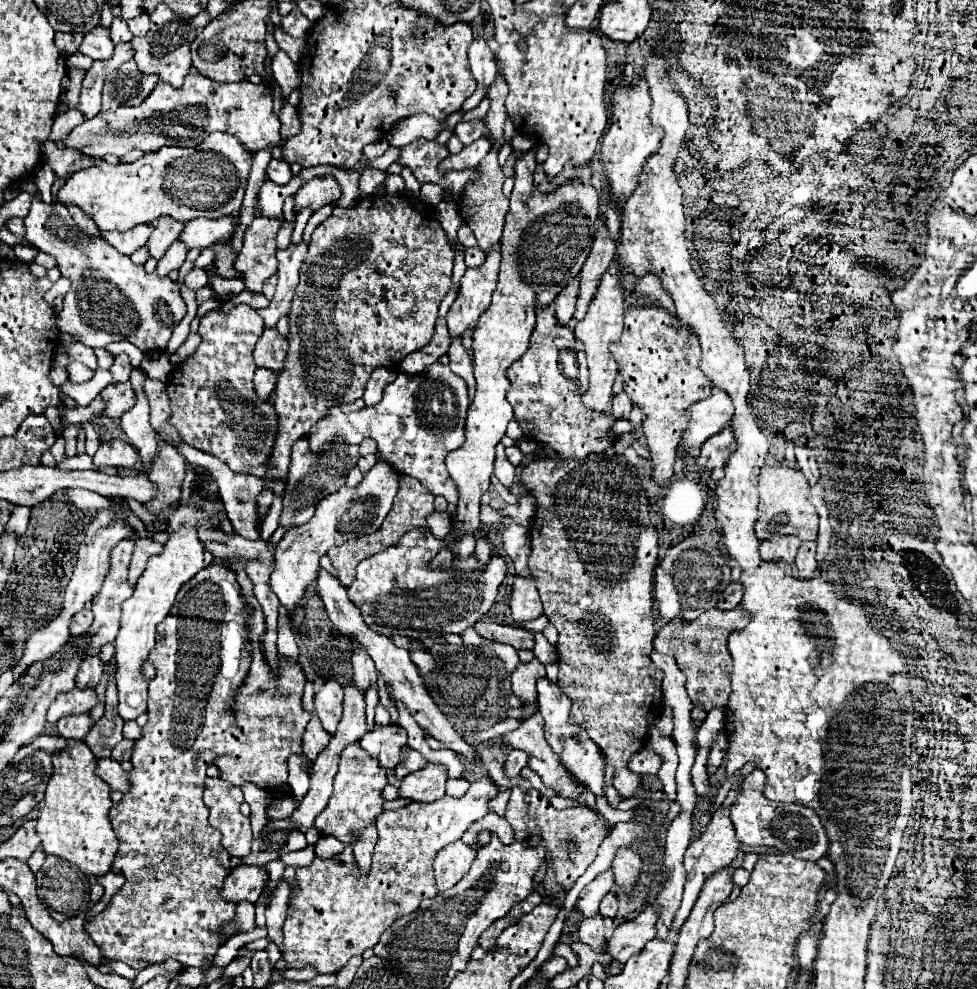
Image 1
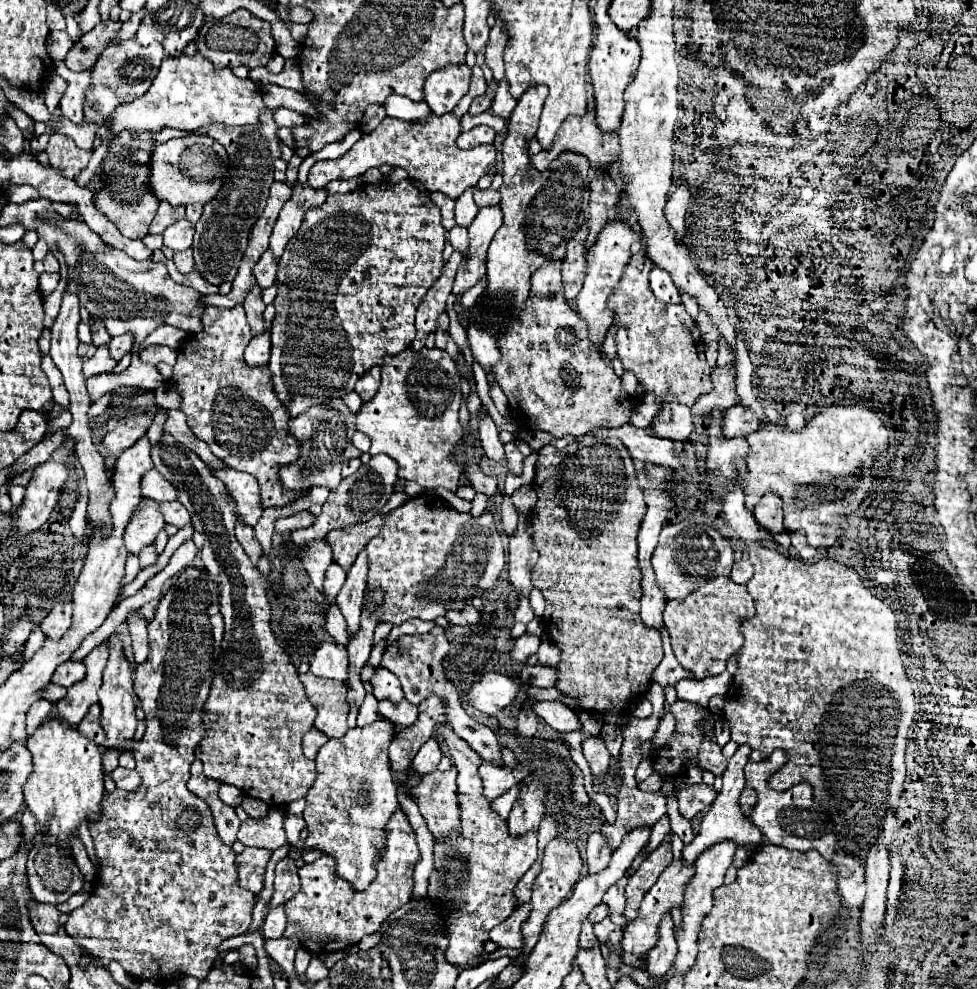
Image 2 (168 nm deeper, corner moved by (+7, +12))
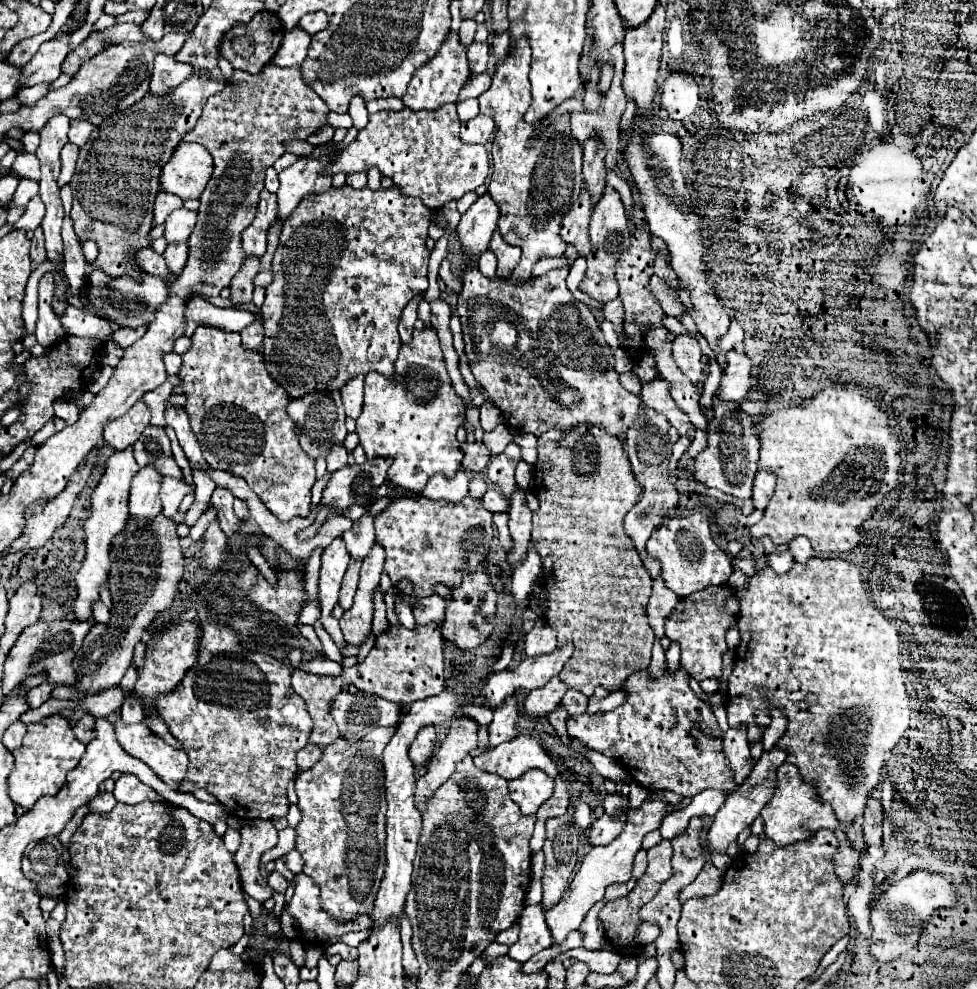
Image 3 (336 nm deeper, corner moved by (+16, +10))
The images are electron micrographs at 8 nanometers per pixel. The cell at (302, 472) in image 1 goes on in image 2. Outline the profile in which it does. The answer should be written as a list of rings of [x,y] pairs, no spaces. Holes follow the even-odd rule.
[[[327,400],[323,404],[313,406],[311,410],[299,414],[297,418],[289,420],[289,430],[301,442],[301,458],[287,468],[281,468],[281,482],[289,490],[299,488],[313,488],[313,486],[327,486],[329,490],[337,488],[341,482],[341,466],[349,458],[359,458],[361,450],[351,444],[355,434],[355,414],[347,408],[347,404],[337,400]]]

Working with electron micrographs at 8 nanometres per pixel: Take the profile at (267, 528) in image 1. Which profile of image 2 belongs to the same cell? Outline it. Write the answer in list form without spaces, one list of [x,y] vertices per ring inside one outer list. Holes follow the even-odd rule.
[[[207,306],[203,326],[205,326],[203,332],[193,334],[189,342],[177,350],[177,364],[173,366],[173,378],[171,378],[171,386],[183,398],[181,410],[187,416],[187,424],[191,432],[199,440],[203,440],[211,448],[211,452],[219,460],[223,460],[229,468],[247,472],[257,478],[259,488],[261,488],[263,508],[293,504],[301,496],[307,496],[309,490],[285,490],[279,480],[279,470],[283,466],[297,462],[297,458],[301,456],[301,450],[299,450],[301,446],[287,428],[289,410],[279,402],[277,394],[273,392],[269,368],[267,366],[247,366],[247,362],[243,360],[243,350],[253,338],[249,324],[245,322],[243,306],[235,306],[235,308]]]

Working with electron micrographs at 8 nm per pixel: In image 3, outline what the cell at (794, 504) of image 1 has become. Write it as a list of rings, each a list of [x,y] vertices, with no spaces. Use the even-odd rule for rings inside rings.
[[[826,388],[804,406],[786,404],[782,408],[770,408],[756,428],[762,444],[758,470],[764,468],[774,472],[778,482],[776,492],[764,510],[764,518],[754,528],[758,536],[768,534],[774,544],[788,544],[794,536],[806,536],[817,552],[852,551],[861,543],[858,528],[862,522],[894,486],[902,484],[902,474],[898,478],[902,442],[894,434],[894,426],[890,426],[886,412],[860,392]]]

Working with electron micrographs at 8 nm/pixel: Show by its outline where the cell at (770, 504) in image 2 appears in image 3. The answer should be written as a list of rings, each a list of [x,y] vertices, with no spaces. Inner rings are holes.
[[[760,470],[756,474],[756,480],[754,480],[754,494],[752,494],[752,500],[754,500],[754,508],[766,508],[772,494],[774,494],[774,482],[776,482],[776,476],[768,470]]]

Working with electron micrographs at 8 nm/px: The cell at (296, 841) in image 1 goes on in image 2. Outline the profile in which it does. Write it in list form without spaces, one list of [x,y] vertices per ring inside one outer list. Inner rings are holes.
[[[297,814],[297,816],[287,816],[285,818],[285,832],[287,832],[287,840],[289,840],[289,844],[295,844],[297,840],[299,840],[299,834],[301,834],[301,830],[305,828],[305,820],[303,820],[303,816],[301,814]]]

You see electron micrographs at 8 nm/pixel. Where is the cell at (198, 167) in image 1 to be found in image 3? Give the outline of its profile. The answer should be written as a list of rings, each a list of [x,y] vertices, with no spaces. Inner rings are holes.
[[[180,142],[172,160],[160,172],[160,188],[182,200],[196,200],[206,188],[212,168],[212,156],[204,146]]]

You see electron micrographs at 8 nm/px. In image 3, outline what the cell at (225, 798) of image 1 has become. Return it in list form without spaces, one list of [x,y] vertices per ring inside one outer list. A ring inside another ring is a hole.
[[[122,720],[114,722],[118,742],[126,752],[144,760],[170,788],[180,788],[180,778],[188,768],[188,756],[182,750],[168,746],[162,738],[152,734],[146,724],[126,726]]]

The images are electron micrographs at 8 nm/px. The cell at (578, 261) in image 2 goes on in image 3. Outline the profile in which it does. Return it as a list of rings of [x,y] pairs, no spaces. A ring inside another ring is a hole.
[[[582,190],[580,198],[574,202],[570,212],[562,220],[560,236],[566,244],[572,244],[580,256],[586,256],[590,252],[590,240],[588,240],[588,222],[590,222],[590,194]]]

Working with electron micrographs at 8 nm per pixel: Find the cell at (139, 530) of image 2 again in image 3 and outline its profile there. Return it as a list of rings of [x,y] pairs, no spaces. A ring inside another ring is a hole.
[[[140,468],[140,472],[132,480],[130,490],[130,516],[132,518],[144,518],[152,520],[152,516],[158,516],[162,512],[162,504],[158,498],[162,474],[158,474],[154,468]]]

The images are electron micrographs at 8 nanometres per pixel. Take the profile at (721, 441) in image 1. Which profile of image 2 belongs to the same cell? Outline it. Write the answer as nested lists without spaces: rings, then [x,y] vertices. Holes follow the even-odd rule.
[[[735,404],[725,412],[725,420],[723,420],[725,436],[749,436],[759,427],[760,422],[755,418],[755,414],[743,404]]]

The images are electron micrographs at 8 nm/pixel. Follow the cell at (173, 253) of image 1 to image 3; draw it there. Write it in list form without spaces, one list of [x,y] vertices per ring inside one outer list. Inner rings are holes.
[[[180,208],[180,210],[174,210],[166,222],[164,222],[164,238],[168,244],[174,244],[174,242],[186,242],[192,228],[196,224],[196,212],[192,210],[186,210],[186,208]]]

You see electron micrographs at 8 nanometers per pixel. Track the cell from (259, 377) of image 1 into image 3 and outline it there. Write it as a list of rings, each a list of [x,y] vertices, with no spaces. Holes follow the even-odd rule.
[[[256,320],[250,326],[246,326],[242,332],[242,344],[246,350],[260,350],[262,348],[262,340],[264,340],[264,328],[262,322]]]

